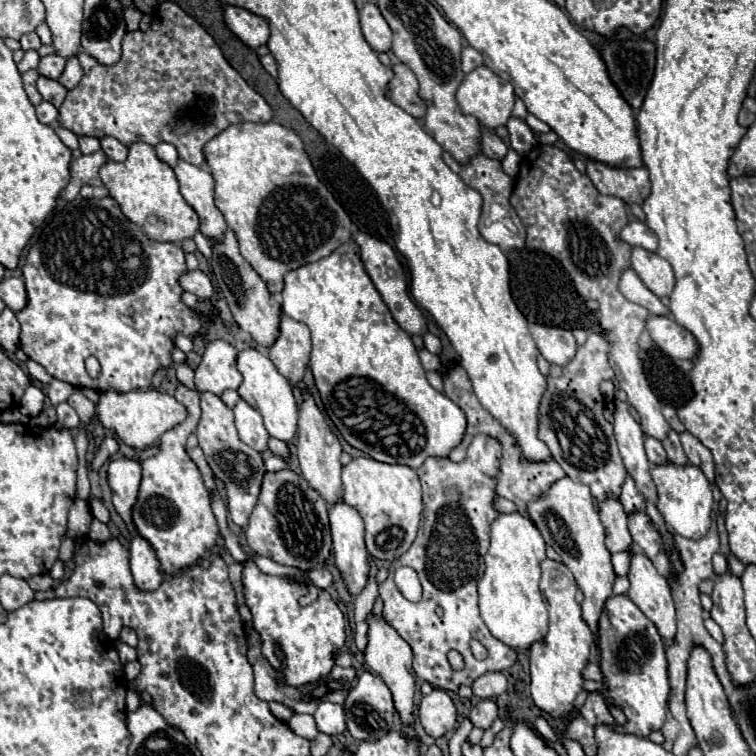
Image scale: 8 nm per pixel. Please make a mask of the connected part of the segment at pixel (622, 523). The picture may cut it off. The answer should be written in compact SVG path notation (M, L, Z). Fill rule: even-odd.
M605 500L599 504L601 506L601 512L599 512L599 518L605 526L605 546L611 554L615 552L623 552L625 548L631 546L631 534L629 534L629 528L627 528L627 514L625 510L621 508L621 502L619 500Z

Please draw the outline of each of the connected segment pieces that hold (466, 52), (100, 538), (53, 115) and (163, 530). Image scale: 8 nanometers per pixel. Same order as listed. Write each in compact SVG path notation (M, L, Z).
M467 46L467 48L463 48L463 58L461 58L461 62L463 62L463 72L469 74L473 68L479 66L479 62L483 62L483 56L481 56L475 48Z
M93 520L91 530L89 530L89 538L91 538L93 542L107 542L109 536L111 536L111 534L109 534L109 528L107 528L103 522Z
M43 100L35 110L37 110L39 122L43 122L43 124L51 124L51 122L55 122L59 118L59 110L51 102Z
M177 384L175 398L187 408L187 418L185 422L177 424L161 436L161 452L157 456L143 460L143 480L137 502L133 506L135 530L153 548L159 560L159 570L165 576L173 576L183 568L199 562L219 538L217 520L211 512L209 492L203 484L203 476L185 448L187 436L191 434L189 424L197 424L201 416L199 396L199 390L191 390L183 384Z

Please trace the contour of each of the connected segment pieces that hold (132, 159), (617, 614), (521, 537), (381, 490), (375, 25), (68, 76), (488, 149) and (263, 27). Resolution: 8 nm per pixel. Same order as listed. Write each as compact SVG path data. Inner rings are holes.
M135 142L129 146L129 156L125 162L105 162L99 170L101 180L105 184L105 188L109 190L111 198L115 198L123 210L123 214L137 226L143 228L143 232L157 242L181 242L185 238L193 238L193 234L199 228L199 216L195 214L195 210L183 200L181 192L179 192L179 182L177 176L173 172L173 168L169 164L165 164L163 160L157 158L155 148L145 144L145 142Z
M611 596L605 604L605 612L613 626L613 640L601 640L601 670L605 674L603 684L619 684L619 694L611 696L627 716L625 726L617 726L621 732L633 732L635 736L649 736L651 730L661 730L669 700L669 674L663 640L649 624L649 618L629 600L629 596Z
M501 514L491 526L491 546L485 556L485 576L479 586L481 618L493 638L501 640L515 652L529 650L533 642L541 642L547 634L547 606L539 590L541 560L545 558L545 542L535 524L521 514Z
M353 458L343 466L343 502L353 506L365 522L365 544L373 558L395 560L409 550L417 536L419 516L423 508L421 484L417 472L401 464L385 464L373 458Z
M365 4L363 10L359 12L359 16L361 16L361 30L363 30L367 44L375 52L389 52L393 32L391 32L389 24L385 22L383 14L379 12L379 8L375 4Z
M71 56L71 58L67 60L67 66L65 66L59 82L61 82L67 90L71 90L71 88L75 88L75 86L79 84L81 76L83 76L83 70L81 70L81 66L79 66L79 60L77 60L77 56Z
M483 130L481 146L483 146L483 154L493 158L493 160L503 160L509 152L509 146L491 130Z
M227 6L225 8L225 22L235 36L239 36L249 48L259 48L269 40L269 20L257 16L245 8Z

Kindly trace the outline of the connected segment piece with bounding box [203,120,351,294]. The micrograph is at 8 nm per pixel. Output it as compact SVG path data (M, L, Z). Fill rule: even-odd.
M239 122L225 128L203 148L209 172L215 178L215 206L239 240L241 256L253 266L273 294L283 288L283 276L303 264L329 256L333 248L351 240L351 218L321 184L303 148L301 138L277 122Z

